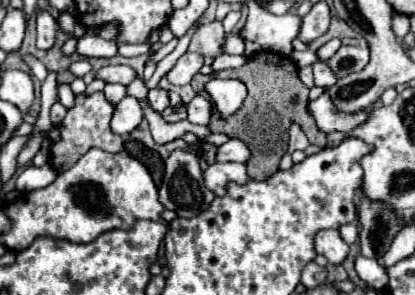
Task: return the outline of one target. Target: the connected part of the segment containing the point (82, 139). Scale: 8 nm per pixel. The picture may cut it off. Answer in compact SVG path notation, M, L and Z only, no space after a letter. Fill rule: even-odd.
M102 92L94 94L76 94L74 106L68 110L66 118L60 122L60 140L50 146L50 166L60 174L78 162L82 154L90 148L102 148L106 152L124 152L122 136L114 134L110 128L110 120L114 114L114 106L104 98Z

